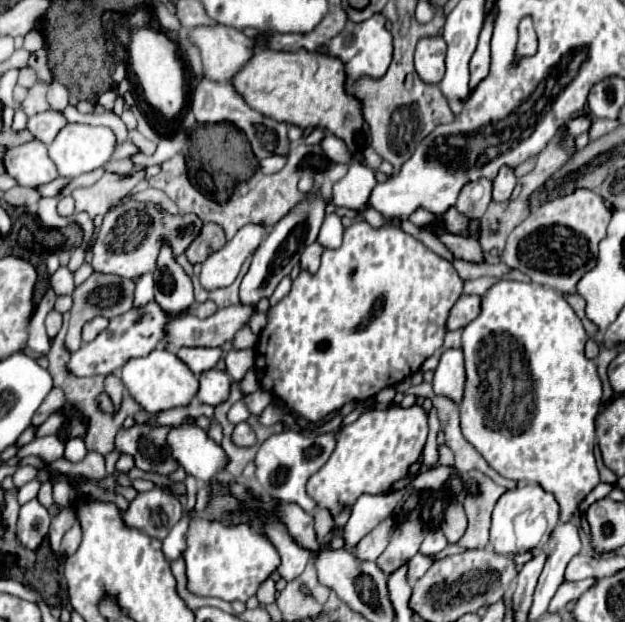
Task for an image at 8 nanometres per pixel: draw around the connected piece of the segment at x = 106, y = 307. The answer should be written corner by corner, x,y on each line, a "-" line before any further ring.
94,272
84,284
76,286
74,306
70,310
70,326
68,326
68,336
66,336
66,348
70,352
74,352
82,346
82,342
78,340
78,334
90,318
104,316
104,318
110,320
110,318
116,318
116,316
128,312
132,308
132,302
134,302
134,290
136,290
134,280
120,278
120,276
110,276
110,274
98,274
98,272

